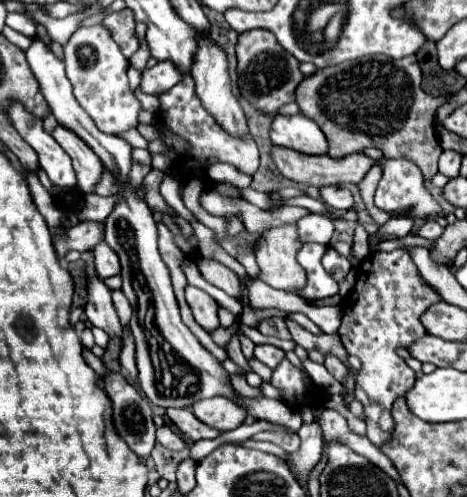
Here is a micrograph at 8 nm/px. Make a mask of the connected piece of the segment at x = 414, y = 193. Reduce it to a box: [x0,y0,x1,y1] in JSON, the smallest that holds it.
[375,158,441,230]

